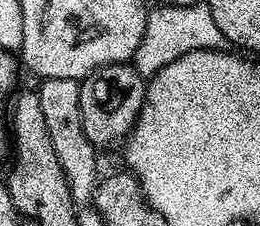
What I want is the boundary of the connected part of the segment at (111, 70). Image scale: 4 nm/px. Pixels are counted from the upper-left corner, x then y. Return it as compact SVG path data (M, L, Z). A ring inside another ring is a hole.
M117 62L96 68L78 83L80 92L80 116L84 124L84 136L96 148L114 146L123 141L138 120L138 113L146 99L147 79L136 72L130 62Z

